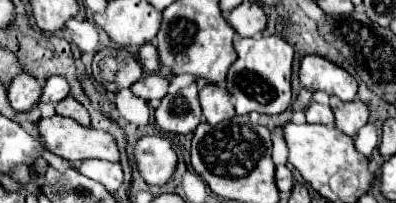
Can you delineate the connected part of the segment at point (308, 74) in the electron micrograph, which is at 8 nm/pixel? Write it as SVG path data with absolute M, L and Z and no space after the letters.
M306 55L302 59L300 85L310 91L326 91L328 95L336 95L342 101L356 99L358 91L356 79L346 69L320 55Z

